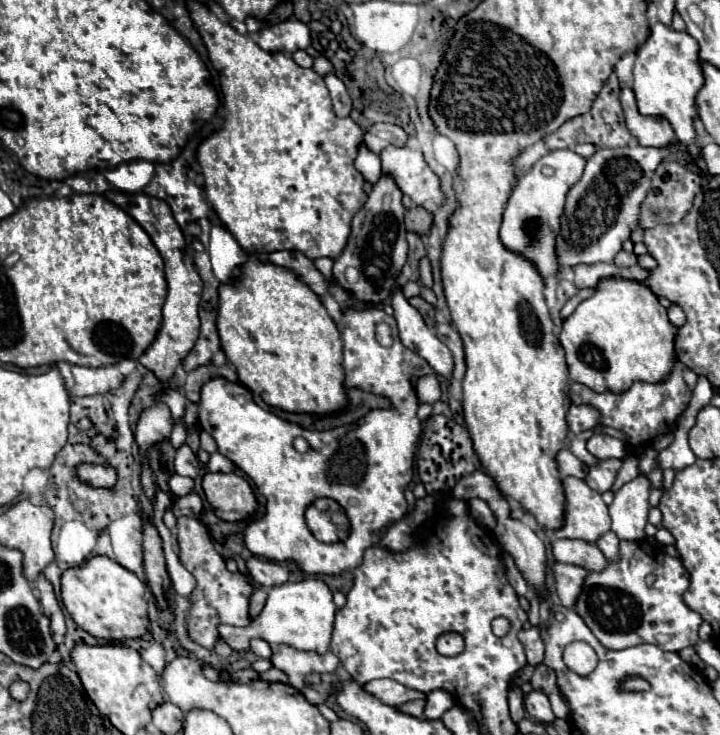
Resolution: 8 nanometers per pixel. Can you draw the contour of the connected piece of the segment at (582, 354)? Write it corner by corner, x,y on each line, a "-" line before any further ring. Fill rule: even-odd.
603,278
595,286
595,294
583,300
577,310
563,322
561,328
561,346
565,348
569,378
573,382
581,382
595,392
623,392
635,380
643,382
659,382
663,380
671,368
675,358
675,326
667,318
667,310
659,304
657,296
639,280
631,278

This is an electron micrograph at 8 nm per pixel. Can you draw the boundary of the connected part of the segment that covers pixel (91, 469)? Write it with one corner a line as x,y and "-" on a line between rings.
81,464
77,466
77,474
83,482
89,482
91,486
113,486
115,482
115,470
109,466
95,466
95,464

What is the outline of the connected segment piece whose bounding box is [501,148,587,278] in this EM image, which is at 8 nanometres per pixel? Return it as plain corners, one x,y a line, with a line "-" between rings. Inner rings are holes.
569,148
545,154
517,180
509,196
509,202
505,206
501,224
501,242
505,242
509,250
525,254
525,258
529,258
537,266
543,278
557,276
557,258
553,258
553,234
557,234
561,210
565,204
565,194
573,184
579,182
585,162
587,160
583,156
579,156

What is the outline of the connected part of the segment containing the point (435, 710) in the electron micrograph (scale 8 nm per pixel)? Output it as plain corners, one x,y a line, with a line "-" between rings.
437,689
427,694
427,706
425,706
425,718
441,718
449,706
453,706
455,700
446,690

